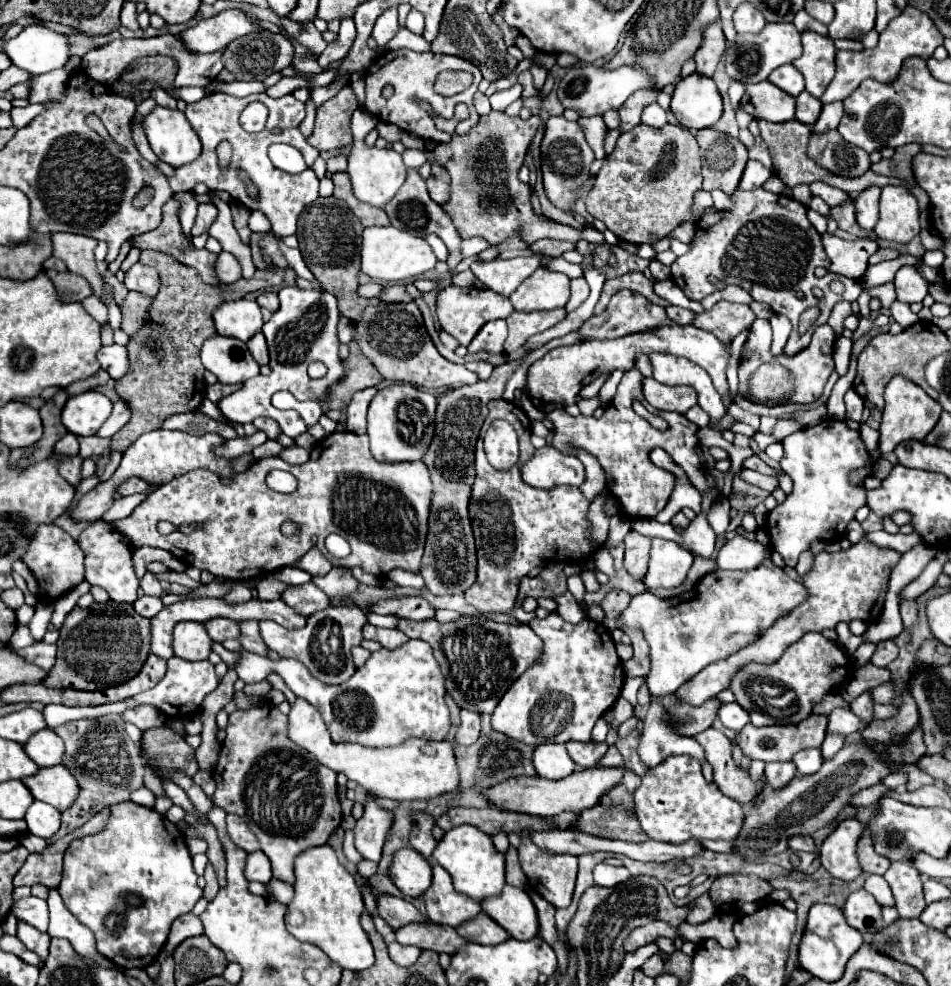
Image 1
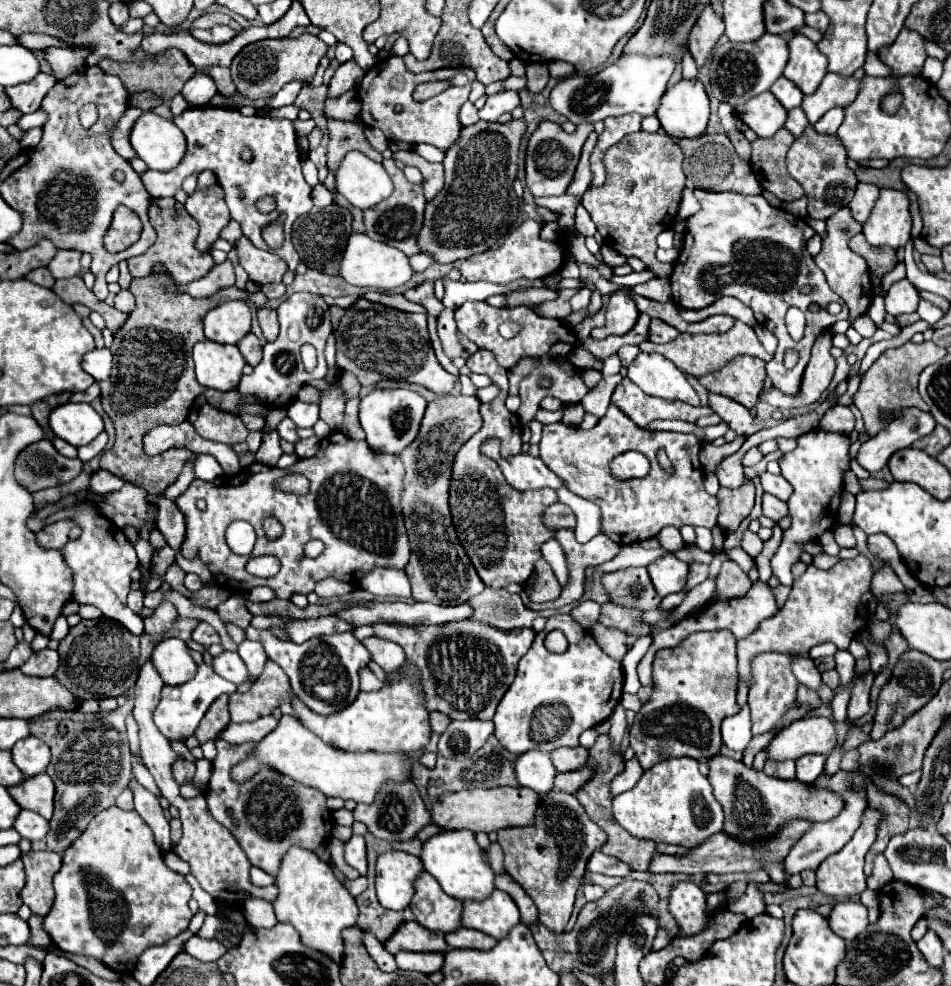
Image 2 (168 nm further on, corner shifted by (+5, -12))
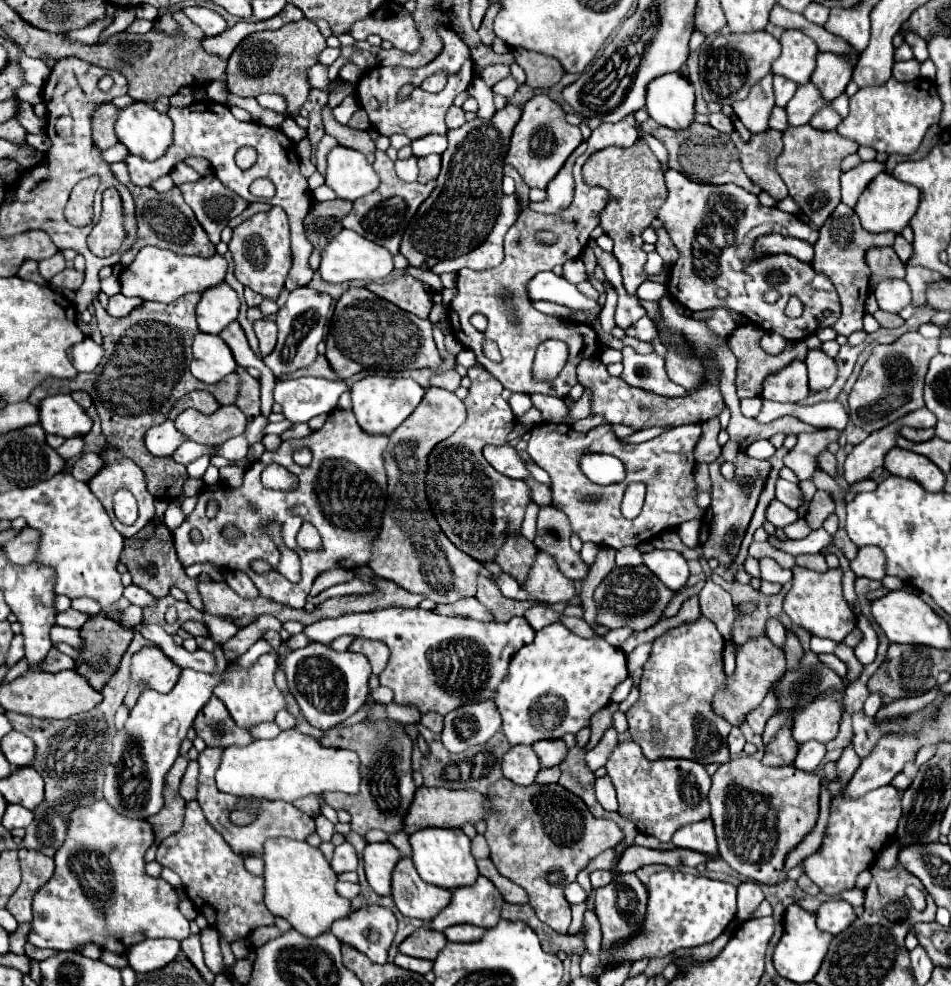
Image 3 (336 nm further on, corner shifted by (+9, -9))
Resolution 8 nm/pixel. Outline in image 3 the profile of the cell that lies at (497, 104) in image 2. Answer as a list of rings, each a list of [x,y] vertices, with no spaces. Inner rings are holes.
[[[507,76],[505,80],[501,80],[501,82],[497,82],[495,86],[493,86],[493,92],[495,94],[501,94],[501,96],[505,96],[505,98],[509,98],[515,90],[517,90],[517,82],[515,82],[515,78],[513,76]]]

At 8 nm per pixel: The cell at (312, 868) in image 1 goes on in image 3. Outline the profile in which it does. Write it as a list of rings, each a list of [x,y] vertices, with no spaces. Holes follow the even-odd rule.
[[[273,838],[265,842],[263,862],[265,906],[271,914],[285,918],[303,936],[321,936],[337,918],[345,918],[349,914],[351,902],[337,894],[337,876],[319,848],[313,848],[307,842],[293,842],[289,838]]]

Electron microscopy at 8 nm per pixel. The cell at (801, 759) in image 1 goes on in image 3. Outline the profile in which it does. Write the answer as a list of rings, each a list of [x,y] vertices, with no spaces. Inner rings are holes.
[[[809,740],[807,744],[799,746],[799,754],[795,758],[795,768],[803,770],[803,772],[815,772],[821,764],[825,756],[825,744],[817,742],[817,740]]]

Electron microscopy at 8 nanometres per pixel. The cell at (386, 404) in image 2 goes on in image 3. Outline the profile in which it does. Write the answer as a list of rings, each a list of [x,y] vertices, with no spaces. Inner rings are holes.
[[[367,376],[351,386],[353,412],[359,426],[369,434],[391,434],[413,408],[423,400],[425,388],[421,388],[413,378],[385,378],[385,376]]]

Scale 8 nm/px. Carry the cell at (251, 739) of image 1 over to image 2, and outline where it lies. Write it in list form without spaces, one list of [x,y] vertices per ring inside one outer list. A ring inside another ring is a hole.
[[[217,739],[215,745],[217,745],[217,757],[213,759],[213,775],[205,791],[205,799],[209,793],[211,815],[227,829],[233,827],[231,833],[243,847],[251,865],[277,877],[279,863],[285,851],[289,851],[289,847],[295,845],[315,851],[317,847],[329,841],[335,821],[327,807],[327,797],[321,795],[321,791],[313,791],[311,787],[305,787],[295,779],[289,779],[287,775],[273,771],[271,767],[263,767],[259,775],[253,775],[245,783],[237,783],[231,777],[231,769],[237,763],[245,761],[245,757],[253,755],[255,743],[231,745],[223,739]],[[227,809],[233,809],[233,817],[227,817],[225,813]],[[325,815],[329,815],[329,821],[325,821]]]

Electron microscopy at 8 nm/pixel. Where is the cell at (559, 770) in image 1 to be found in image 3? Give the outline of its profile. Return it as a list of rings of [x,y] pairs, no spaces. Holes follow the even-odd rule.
[[[511,746],[503,756],[503,776],[515,782],[517,786],[529,786],[535,782],[537,772],[541,770],[539,758],[531,746]]]

